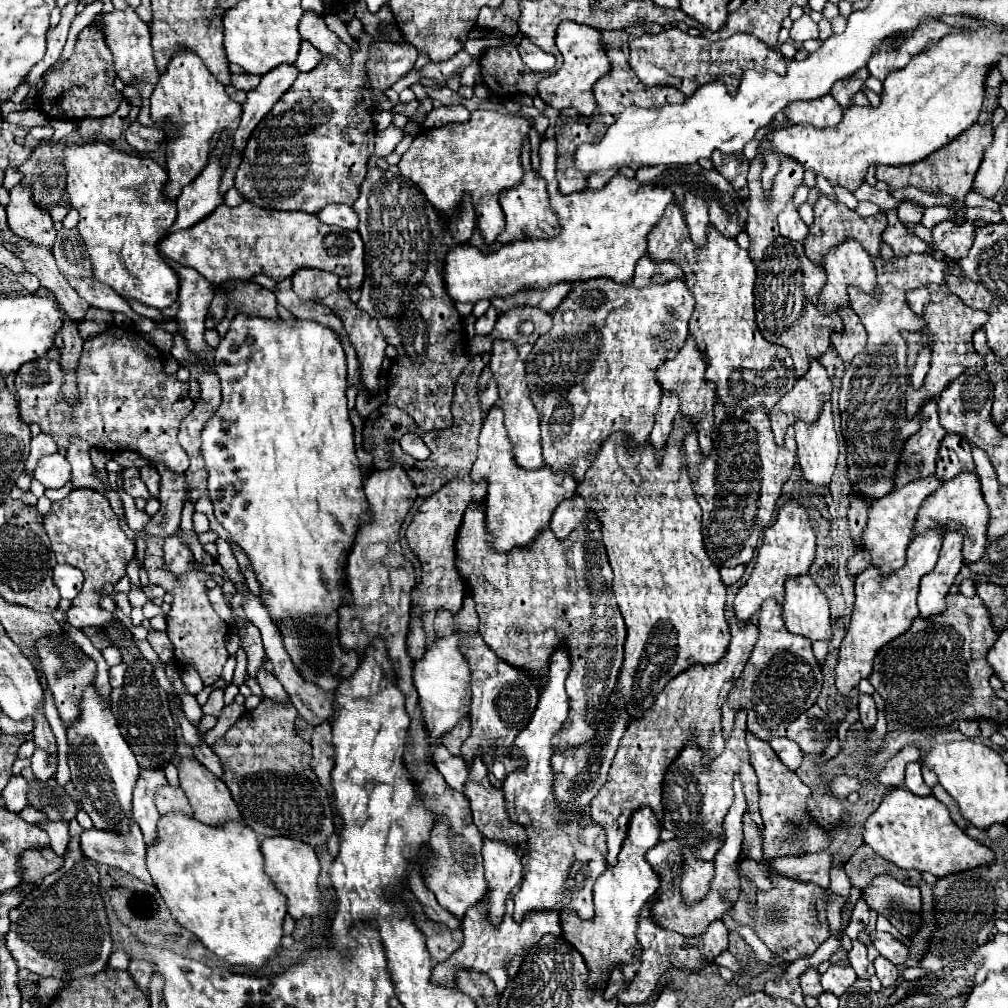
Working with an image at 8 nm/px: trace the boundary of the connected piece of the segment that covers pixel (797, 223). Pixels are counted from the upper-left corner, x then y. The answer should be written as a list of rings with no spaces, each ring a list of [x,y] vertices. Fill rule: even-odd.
[[[793,202],[787,204],[787,208],[779,214],[779,228],[781,228],[781,236],[795,240],[795,242],[805,242],[805,234],[807,234],[807,226],[801,222],[799,212],[795,210]]]

